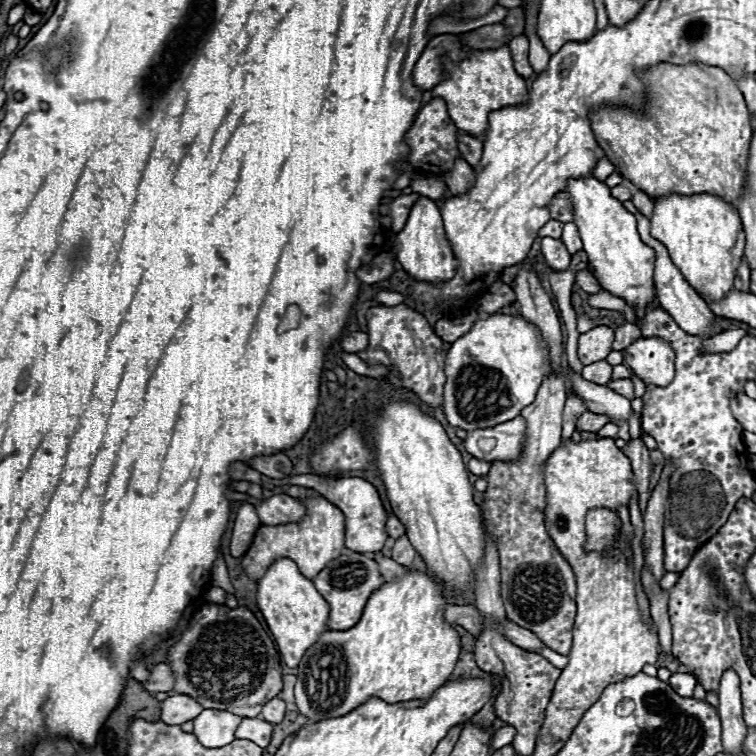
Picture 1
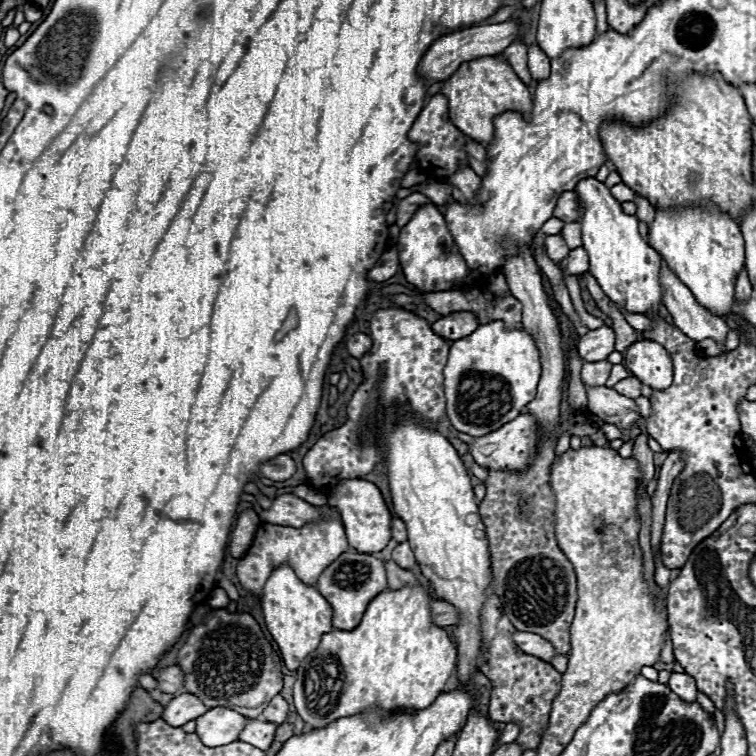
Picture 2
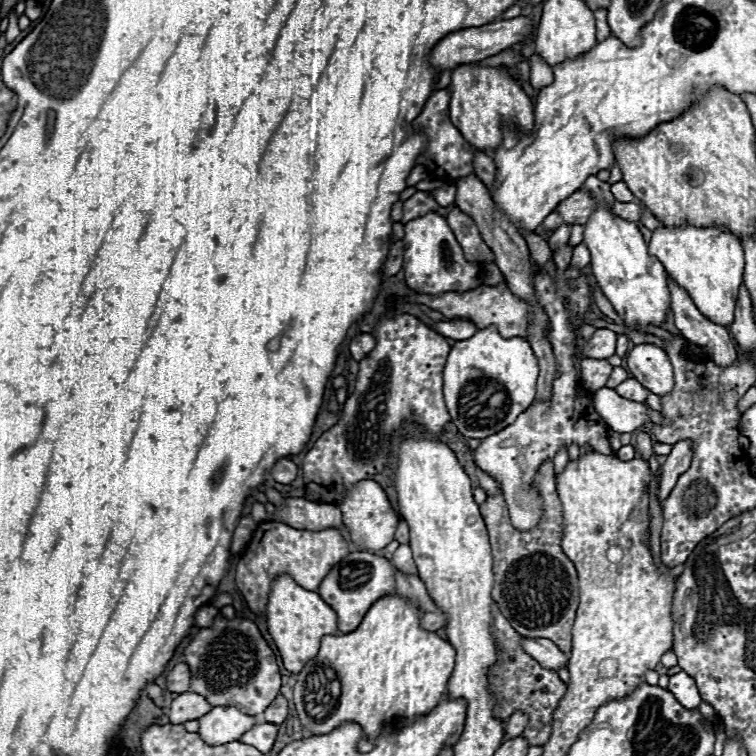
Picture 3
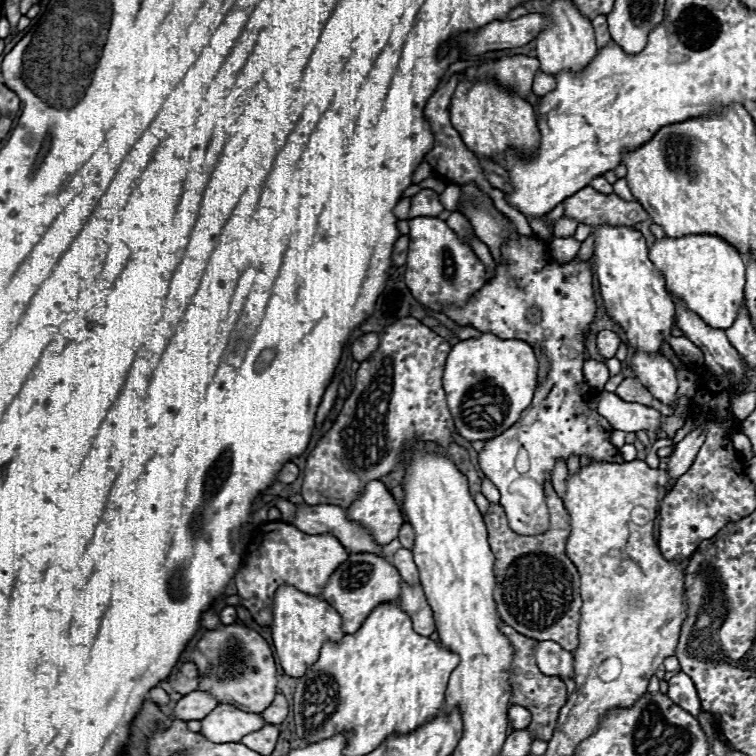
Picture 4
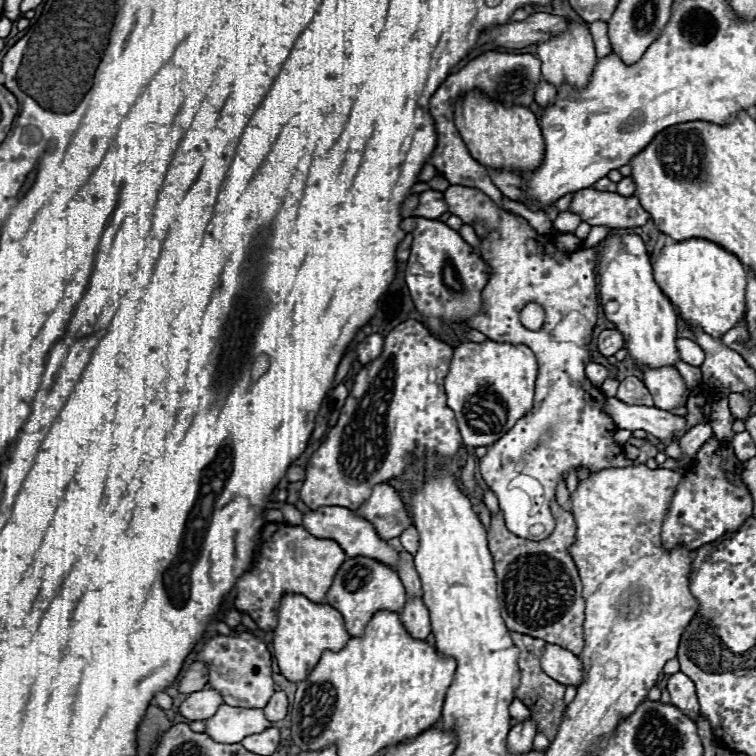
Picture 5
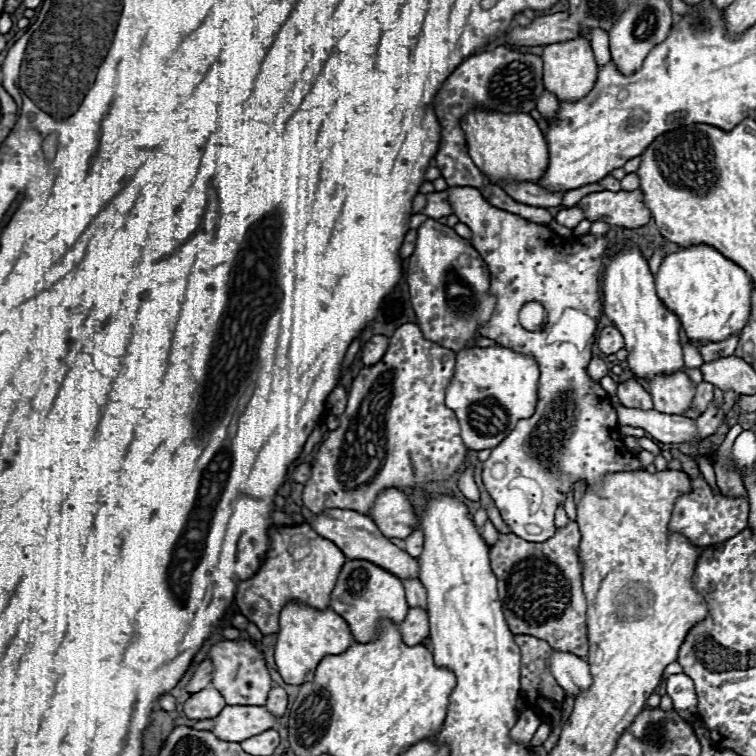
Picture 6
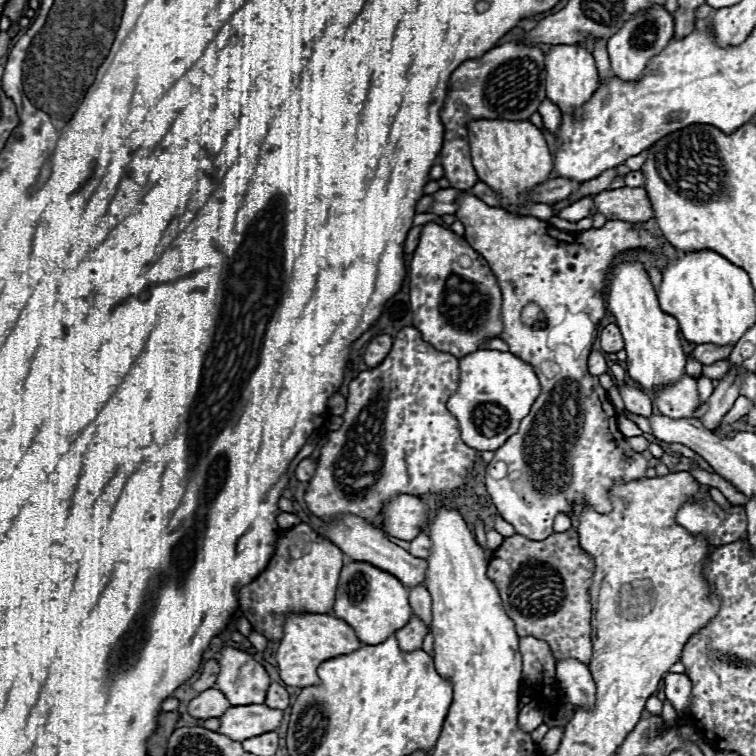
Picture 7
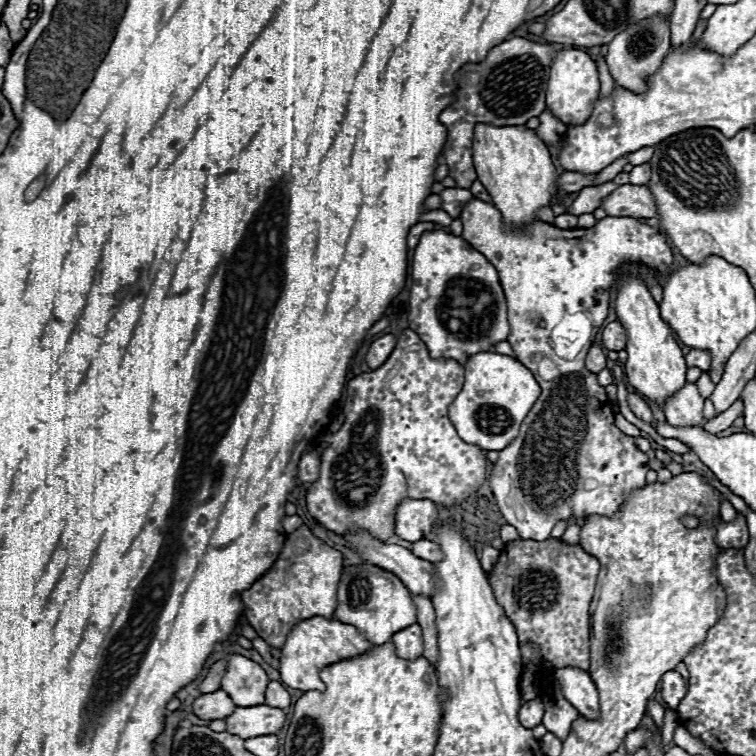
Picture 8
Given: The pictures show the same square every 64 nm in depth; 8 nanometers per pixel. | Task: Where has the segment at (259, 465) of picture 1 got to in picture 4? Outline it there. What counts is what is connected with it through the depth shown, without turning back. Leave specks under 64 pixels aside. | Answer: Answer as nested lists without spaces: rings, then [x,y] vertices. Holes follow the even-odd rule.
[[[288,462],[288,464],[284,464],[284,468],[282,468],[280,474],[278,474],[278,482],[286,482],[286,484],[290,484],[290,482],[294,482],[294,480],[298,478],[298,474],[300,474],[298,466],[292,464],[292,462]]]

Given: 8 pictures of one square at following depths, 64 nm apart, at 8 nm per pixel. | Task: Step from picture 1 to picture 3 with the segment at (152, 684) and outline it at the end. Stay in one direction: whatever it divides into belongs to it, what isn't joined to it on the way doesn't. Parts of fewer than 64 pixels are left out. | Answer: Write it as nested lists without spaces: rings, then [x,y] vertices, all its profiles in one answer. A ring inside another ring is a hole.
[[[176,664],[174,670],[168,674],[168,688],[170,692],[188,692],[190,690],[190,680],[192,680],[192,672],[186,664]]]

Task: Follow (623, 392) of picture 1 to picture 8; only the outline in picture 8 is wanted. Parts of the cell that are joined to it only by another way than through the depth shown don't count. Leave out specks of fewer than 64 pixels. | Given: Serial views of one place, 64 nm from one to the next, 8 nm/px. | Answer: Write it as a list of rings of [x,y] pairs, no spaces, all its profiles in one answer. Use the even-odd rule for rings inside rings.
[[[630,394],[628,396],[628,404],[630,404],[630,410],[640,418],[640,420],[644,420],[646,424],[654,424],[656,420],[652,418],[652,410],[650,410],[650,406],[648,406],[648,402],[642,398],[642,396],[638,396],[638,394]]]

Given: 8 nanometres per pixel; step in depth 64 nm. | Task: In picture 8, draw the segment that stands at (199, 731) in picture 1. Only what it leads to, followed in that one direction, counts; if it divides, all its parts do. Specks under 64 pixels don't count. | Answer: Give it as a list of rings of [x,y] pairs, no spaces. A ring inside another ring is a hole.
[[[266,704],[236,708],[232,716],[226,718],[226,730],[244,740],[254,736],[276,734],[286,722],[286,714],[280,708],[272,708]]]

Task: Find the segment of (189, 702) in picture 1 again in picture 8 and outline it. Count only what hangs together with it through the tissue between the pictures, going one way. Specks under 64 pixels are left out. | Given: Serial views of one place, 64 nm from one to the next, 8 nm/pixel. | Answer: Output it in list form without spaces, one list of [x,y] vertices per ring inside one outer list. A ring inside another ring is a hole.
[[[222,690],[202,694],[192,704],[192,712],[196,716],[200,716],[202,720],[222,720],[222,718],[230,716],[230,712],[234,712],[234,708],[236,708],[236,704]]]

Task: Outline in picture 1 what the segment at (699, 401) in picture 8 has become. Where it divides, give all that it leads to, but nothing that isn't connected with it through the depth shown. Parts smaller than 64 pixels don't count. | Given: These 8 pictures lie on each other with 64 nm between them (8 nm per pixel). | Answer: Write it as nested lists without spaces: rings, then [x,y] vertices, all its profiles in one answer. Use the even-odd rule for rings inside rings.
[[[640,338],[624,352],[624,364],[646,384],[666,386],[674,378],[674,350],[666,340]]]

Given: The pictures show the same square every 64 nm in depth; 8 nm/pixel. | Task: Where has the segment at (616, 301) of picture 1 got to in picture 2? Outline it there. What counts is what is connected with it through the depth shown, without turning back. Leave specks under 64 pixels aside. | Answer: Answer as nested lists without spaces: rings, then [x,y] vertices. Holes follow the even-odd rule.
[[[612,302],[612,305],[618,308],[620,312],[625,317],[626,321],[637,331],[644,332],[652,327],[652,321],[650,318],[648,318],[645,315],[642,314],[630,314],[629,312],[626,312],[624,308],[621,306],[618,306],[618,304]]]

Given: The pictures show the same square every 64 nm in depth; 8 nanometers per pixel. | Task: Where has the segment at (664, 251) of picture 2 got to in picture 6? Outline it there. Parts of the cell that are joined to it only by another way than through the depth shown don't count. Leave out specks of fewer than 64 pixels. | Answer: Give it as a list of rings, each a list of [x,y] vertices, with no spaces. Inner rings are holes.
[[[706,244],[680,248],[668,254],[656,276],[656,290],[662,304],[680,318],[686,336],[694,342],[722,342],[740,334],[750,320],[750,276],[738,264]]]

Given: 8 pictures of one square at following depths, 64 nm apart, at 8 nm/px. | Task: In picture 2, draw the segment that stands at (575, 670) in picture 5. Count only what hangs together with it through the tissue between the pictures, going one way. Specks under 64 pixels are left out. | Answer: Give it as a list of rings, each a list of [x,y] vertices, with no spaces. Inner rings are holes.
[[[516,632],[514,642],[522,652],[526,652],[530,656],[538,656],[546,662],[552,662],[552,658],[558,654],[556,648],[548,640],[544,640],[538,634],[532,634],[532,632]]]

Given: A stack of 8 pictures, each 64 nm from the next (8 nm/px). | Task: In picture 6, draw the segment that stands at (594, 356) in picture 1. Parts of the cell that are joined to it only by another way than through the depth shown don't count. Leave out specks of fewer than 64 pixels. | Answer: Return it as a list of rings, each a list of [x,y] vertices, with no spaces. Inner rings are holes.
[[[608,326],[600,332],[598,336],[598,346],[600,350],[608,356],[608,354],[616,354],[620,348],[624,348],[624,340],[622,340],[622,334],[614,328],[614,326]]]

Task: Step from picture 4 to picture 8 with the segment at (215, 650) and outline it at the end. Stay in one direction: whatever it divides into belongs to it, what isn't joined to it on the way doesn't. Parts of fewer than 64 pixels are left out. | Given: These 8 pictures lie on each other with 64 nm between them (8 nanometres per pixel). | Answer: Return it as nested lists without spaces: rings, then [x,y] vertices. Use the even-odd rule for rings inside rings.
[[[228,656],[228,670],[222,678],[222,690],[236,706],[264,704],[264,690],[268,684],[266,672],[260,664],[244,656]]]

